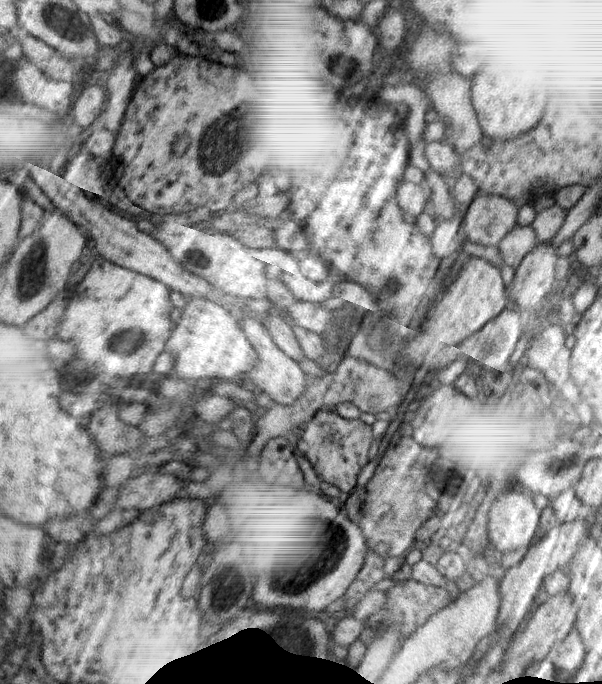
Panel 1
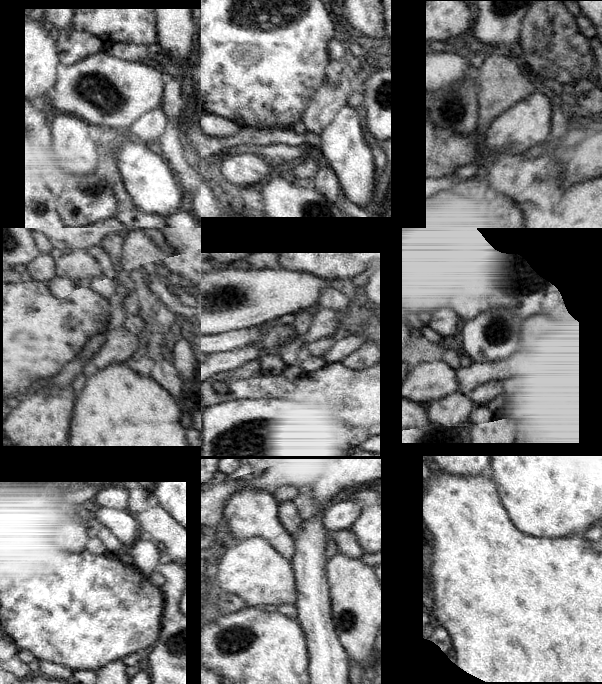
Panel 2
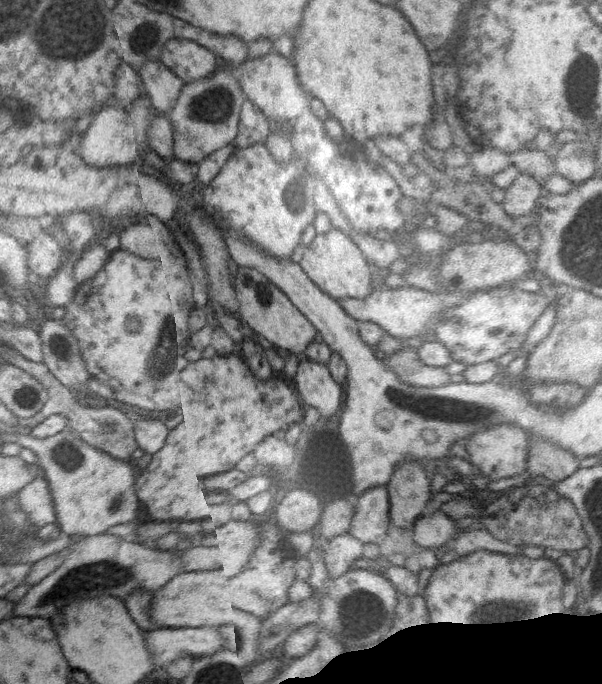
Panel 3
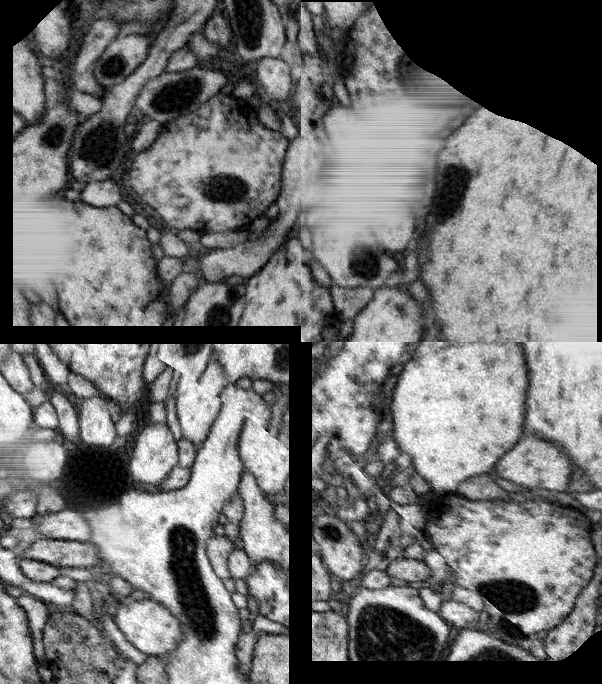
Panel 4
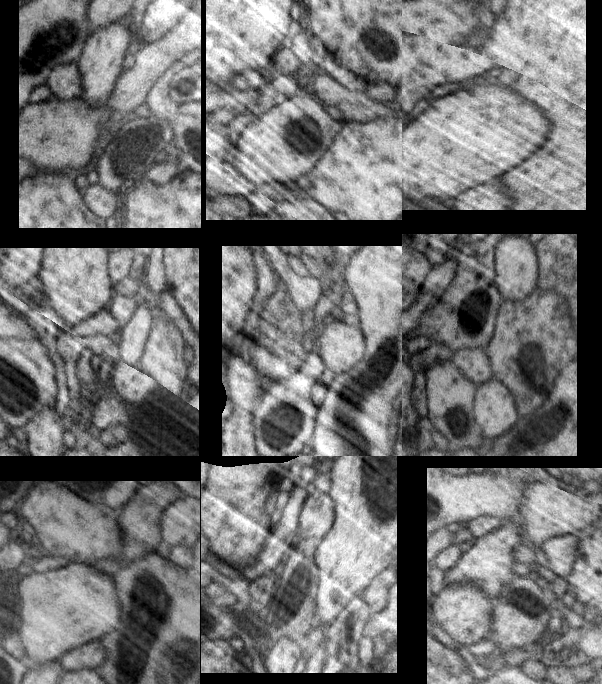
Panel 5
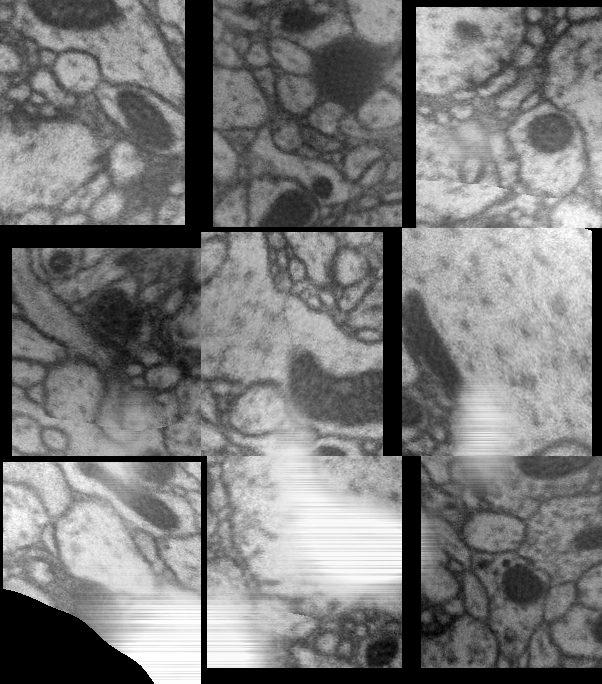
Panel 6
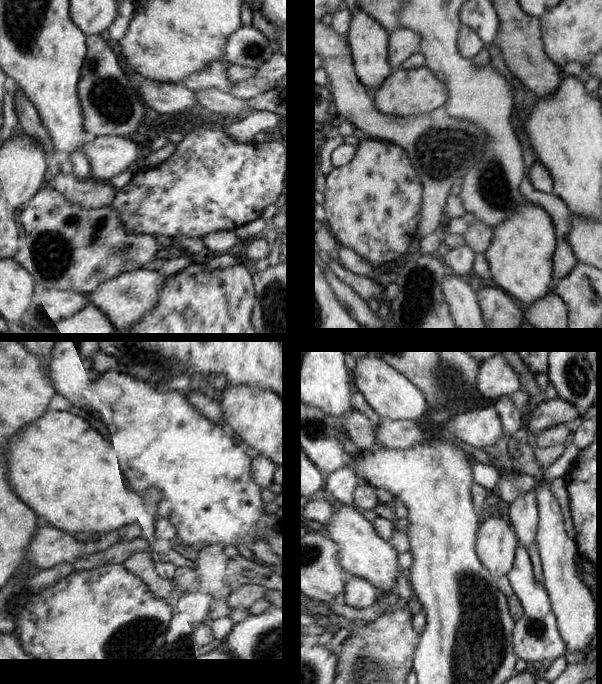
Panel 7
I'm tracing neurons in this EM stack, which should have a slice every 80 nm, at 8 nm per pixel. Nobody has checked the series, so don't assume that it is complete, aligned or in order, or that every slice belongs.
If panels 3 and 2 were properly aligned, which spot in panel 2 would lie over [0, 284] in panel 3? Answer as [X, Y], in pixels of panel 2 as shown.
[302, 187]

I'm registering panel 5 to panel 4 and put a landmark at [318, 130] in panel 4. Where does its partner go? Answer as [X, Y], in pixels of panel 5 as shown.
[489, 263]

